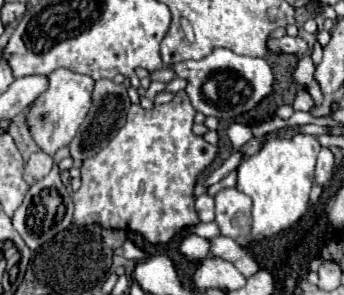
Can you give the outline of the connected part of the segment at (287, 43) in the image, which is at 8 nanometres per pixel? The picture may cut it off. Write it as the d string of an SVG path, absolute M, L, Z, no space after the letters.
M284 36L280 40L274 40L270 38L268 40L268 46L270 46L270 52L288 52L288 54L304 54L308 50L308 44L302 40L302 38L290 38L290 36Z

